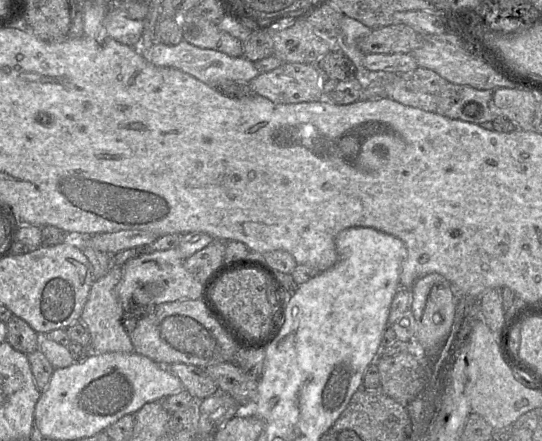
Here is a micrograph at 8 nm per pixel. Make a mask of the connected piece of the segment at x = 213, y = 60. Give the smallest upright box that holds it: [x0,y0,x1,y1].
[138,40,260,87]

